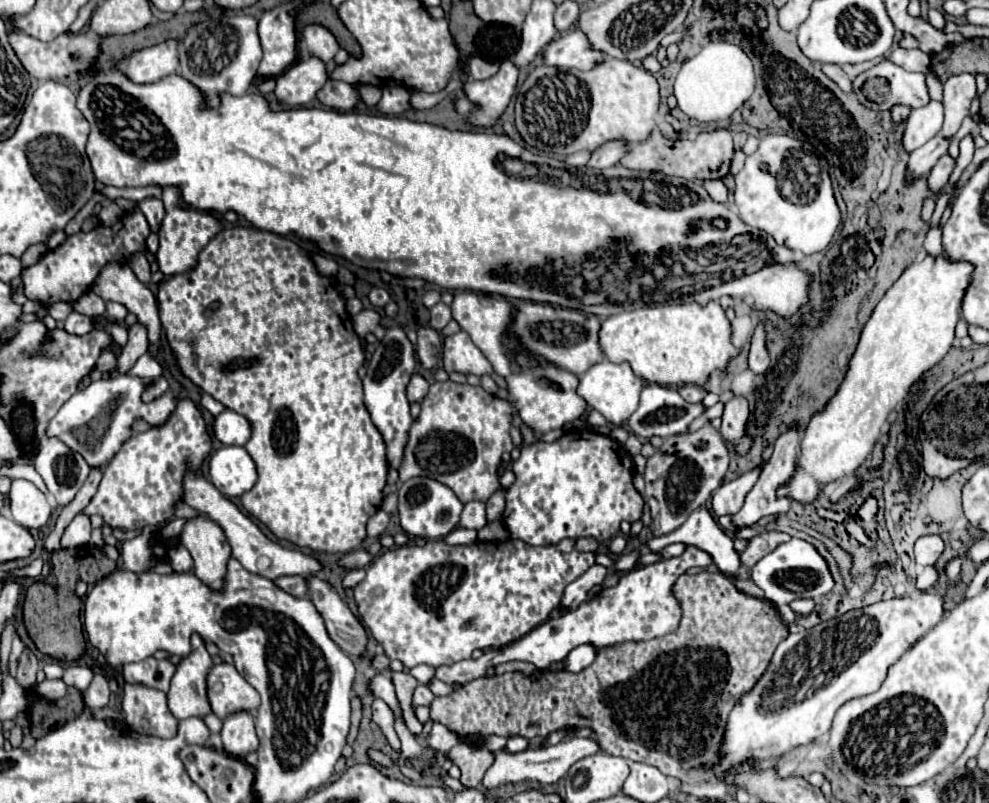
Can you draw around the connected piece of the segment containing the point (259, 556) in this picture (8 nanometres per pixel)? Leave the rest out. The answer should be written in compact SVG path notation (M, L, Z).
M189 470L183 476L183 502L189 504L191 508L195 508L201 514L207 514L209 518L213 518L223 530L225 536L233 548L233 556L243 564L243 568L247 568L253 574L265 576L265 578L281 578L281 576L291 576L291 574L301 574L301 576L313 576L317 572L323 570L323 564L309 554L303 554L301 550L289 550L283 548L281 544L269 540L253 520L249 520L245 514L239 512L239 508L225 498L201 472L197 470Z

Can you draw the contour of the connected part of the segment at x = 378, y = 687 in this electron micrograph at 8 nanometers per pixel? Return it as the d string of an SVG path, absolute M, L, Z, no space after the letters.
M377 674L373 680L371 680L371 690L377 698L383 698L387 704L391 706L397 706L397 696L395 696L395 688L393 688L393 682L383 676L383 674Z

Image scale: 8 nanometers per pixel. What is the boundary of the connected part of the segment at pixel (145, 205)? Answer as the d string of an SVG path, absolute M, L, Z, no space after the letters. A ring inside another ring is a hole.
M147 198L147 200L141 200L139 202L139 210L145 214L151 230L157 234L159 228L161 228L161 220L165 216L165 206L161 200L155 200L155 198Z

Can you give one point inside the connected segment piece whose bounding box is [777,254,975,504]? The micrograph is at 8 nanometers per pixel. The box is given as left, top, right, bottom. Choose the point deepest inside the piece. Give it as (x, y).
(913, 327)

